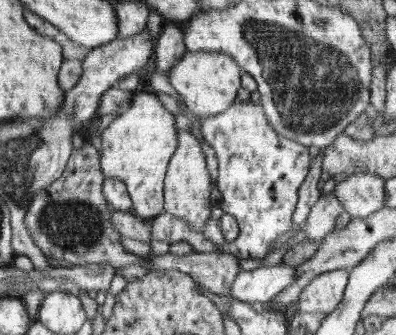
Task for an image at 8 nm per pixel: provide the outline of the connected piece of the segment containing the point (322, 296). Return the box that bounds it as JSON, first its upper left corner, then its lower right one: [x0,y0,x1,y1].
[298,269,349,315]

